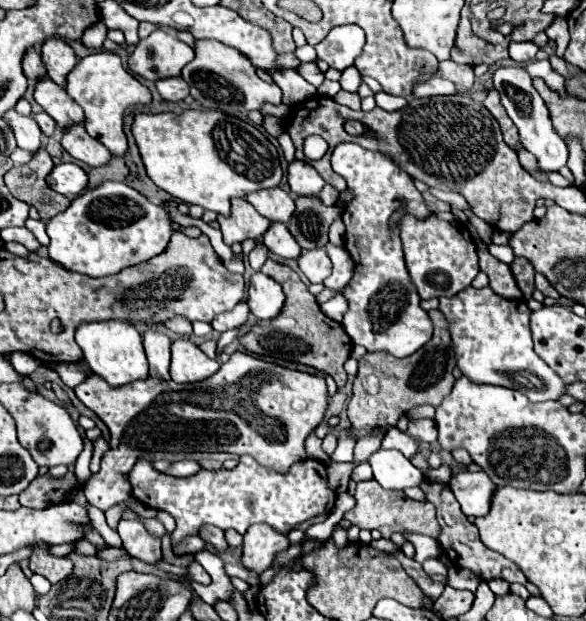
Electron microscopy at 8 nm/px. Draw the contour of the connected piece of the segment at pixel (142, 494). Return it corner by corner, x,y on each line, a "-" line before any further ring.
244,455
232,471
200,469
200,473
182,479
158,473
150,461
140,459
130,473
130,483
132,495
136,495
138,501
174,517
176,531
172,533
172,543
178,543
188,535
196,535
206,523
220,529
236,529
238,533
246,533
254,523
268,523
276,531
288,533
294,525
306,519
330,513
336,501
336,493
330,491
326,483
326,467
314,459
296,461
286,473
278,473
268,467
260,467
256,459

